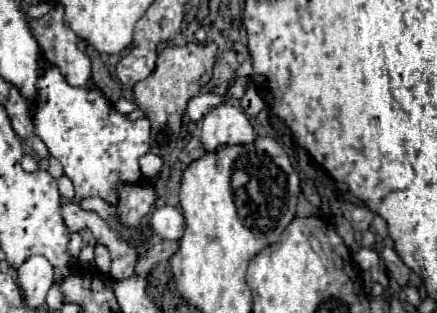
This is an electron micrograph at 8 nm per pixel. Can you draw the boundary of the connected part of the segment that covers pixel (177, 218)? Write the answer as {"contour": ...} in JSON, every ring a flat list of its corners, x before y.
{"contour":[[163,205,163,207,153,211,151,225,163,239,179,241,183,231,185,231,185,217,183,217,183,213,177,207]]}

